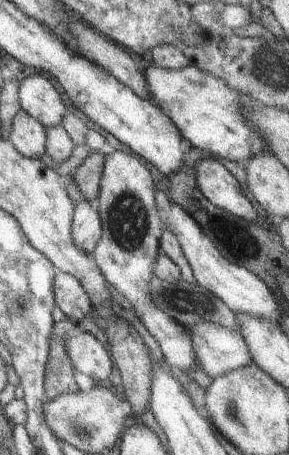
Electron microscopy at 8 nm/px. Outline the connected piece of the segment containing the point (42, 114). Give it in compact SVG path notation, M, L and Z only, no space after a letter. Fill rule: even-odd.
M43 73L22 79L18 91L24 112L46 129L59 125L68 113L61 93Z

